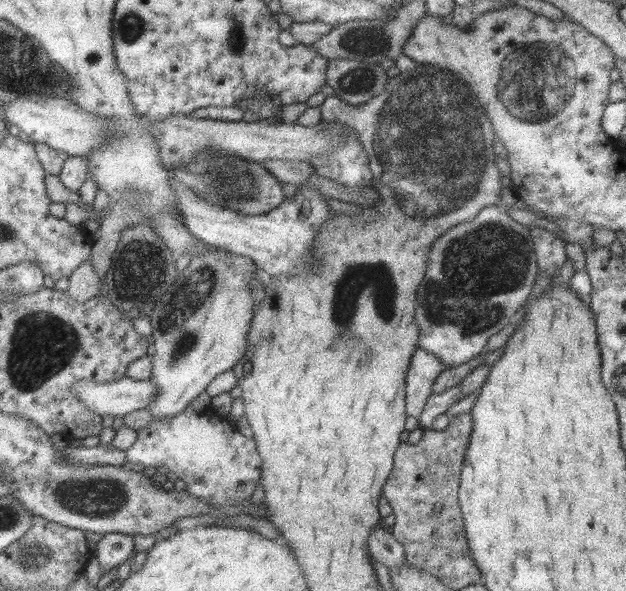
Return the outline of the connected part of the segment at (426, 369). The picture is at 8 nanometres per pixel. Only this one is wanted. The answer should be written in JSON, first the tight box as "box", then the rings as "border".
{"box":[405,348,446,420],"border":[[[418,348],[411,358],[406,377],[405,407],[408,416],[417,420],[432,395],[434,382],[446,366],[440,362],[440,358],[422,348]]]}

